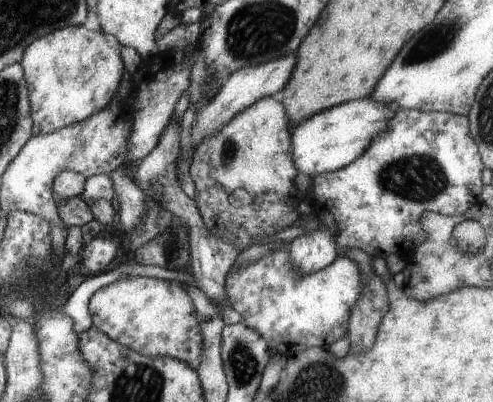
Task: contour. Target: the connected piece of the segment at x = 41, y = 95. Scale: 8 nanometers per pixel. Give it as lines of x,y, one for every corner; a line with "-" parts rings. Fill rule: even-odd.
86,27
60,28
34,40
18,62
24,69
28,97
32,105
32,121
34,135
49,134
69,125
87,120
87,117
105,108
106,104
116,96
116,89
123,81
124,65
120,59
119,47
110,45
107,35
101,31
88,31

